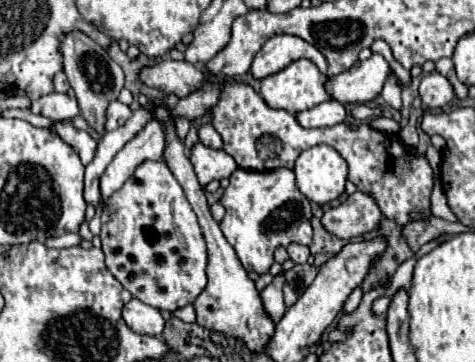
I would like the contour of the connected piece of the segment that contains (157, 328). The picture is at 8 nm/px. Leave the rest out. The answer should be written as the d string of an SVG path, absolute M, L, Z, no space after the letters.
M132 298L128 304L124 304L122 318L124 318L126 326L130 330L134 330L136 334L160 336L162 330L164 330L162 314L156 308L148 306L148 304L144 304L144 302L136 300L136 298Z

